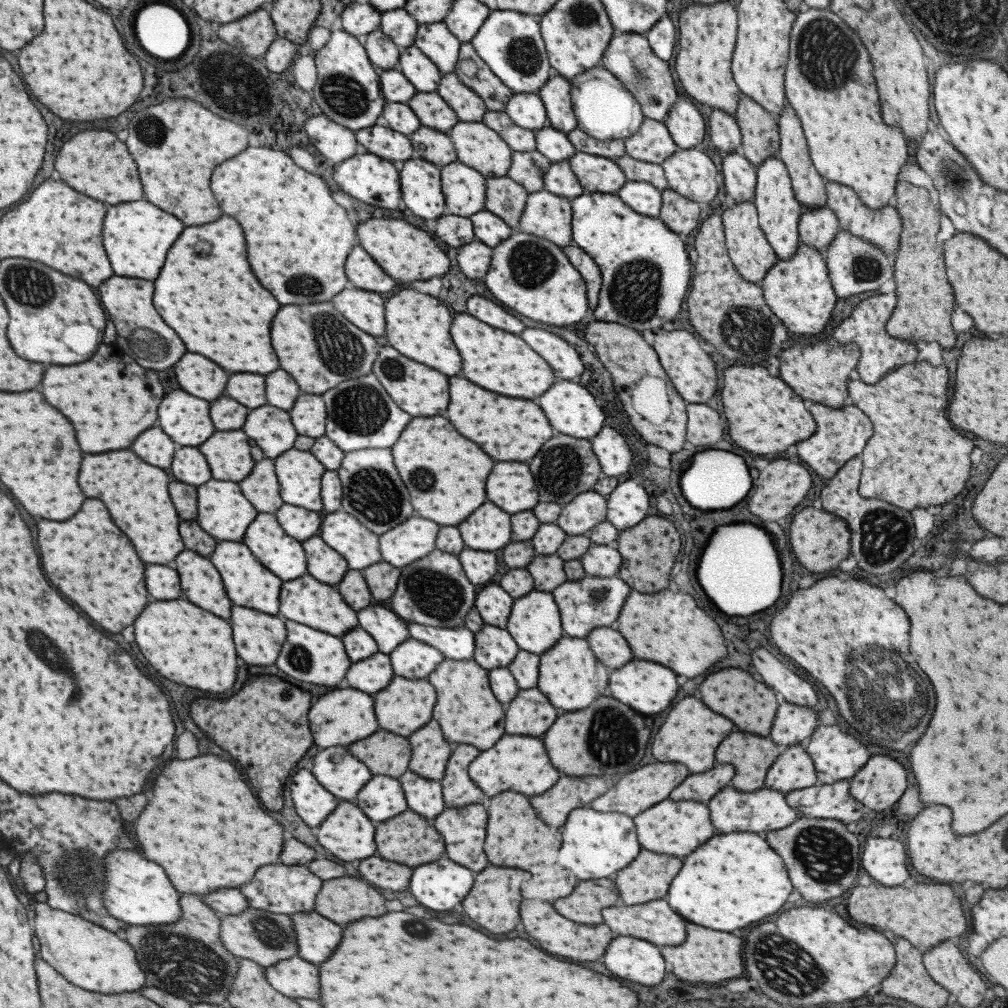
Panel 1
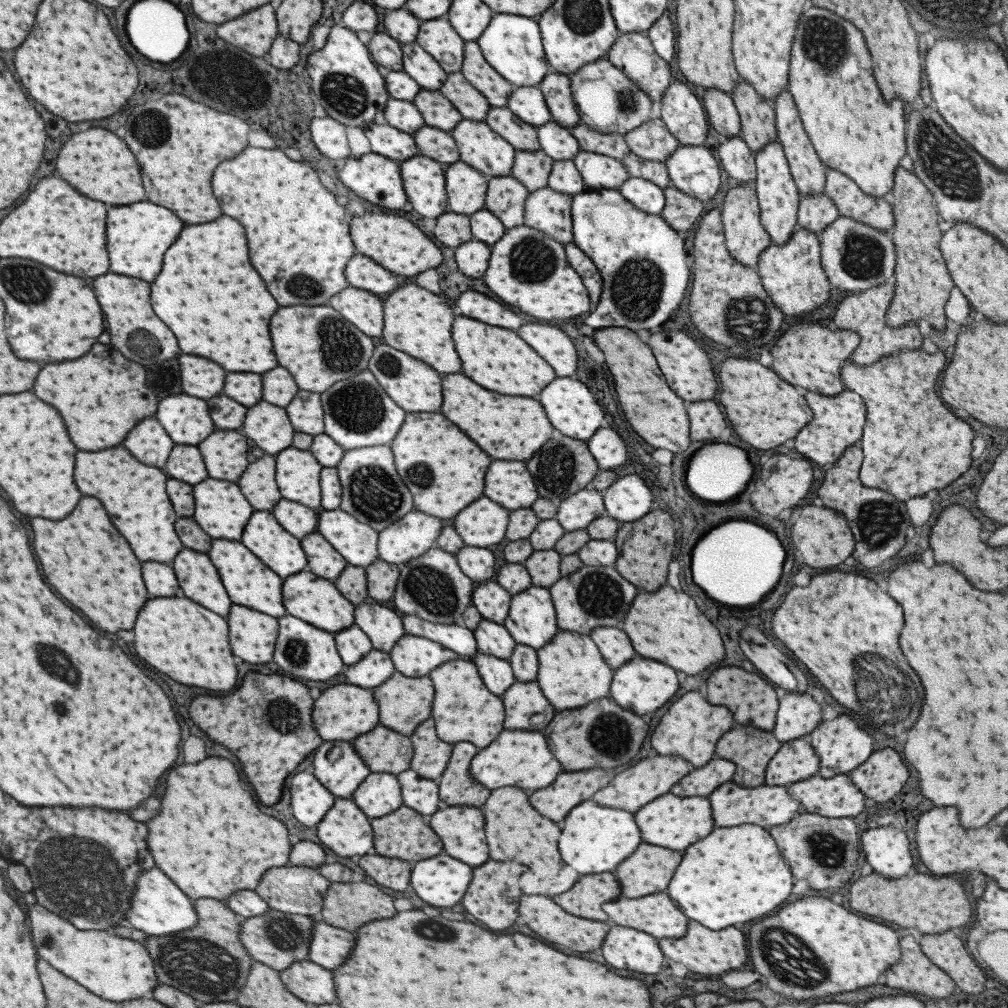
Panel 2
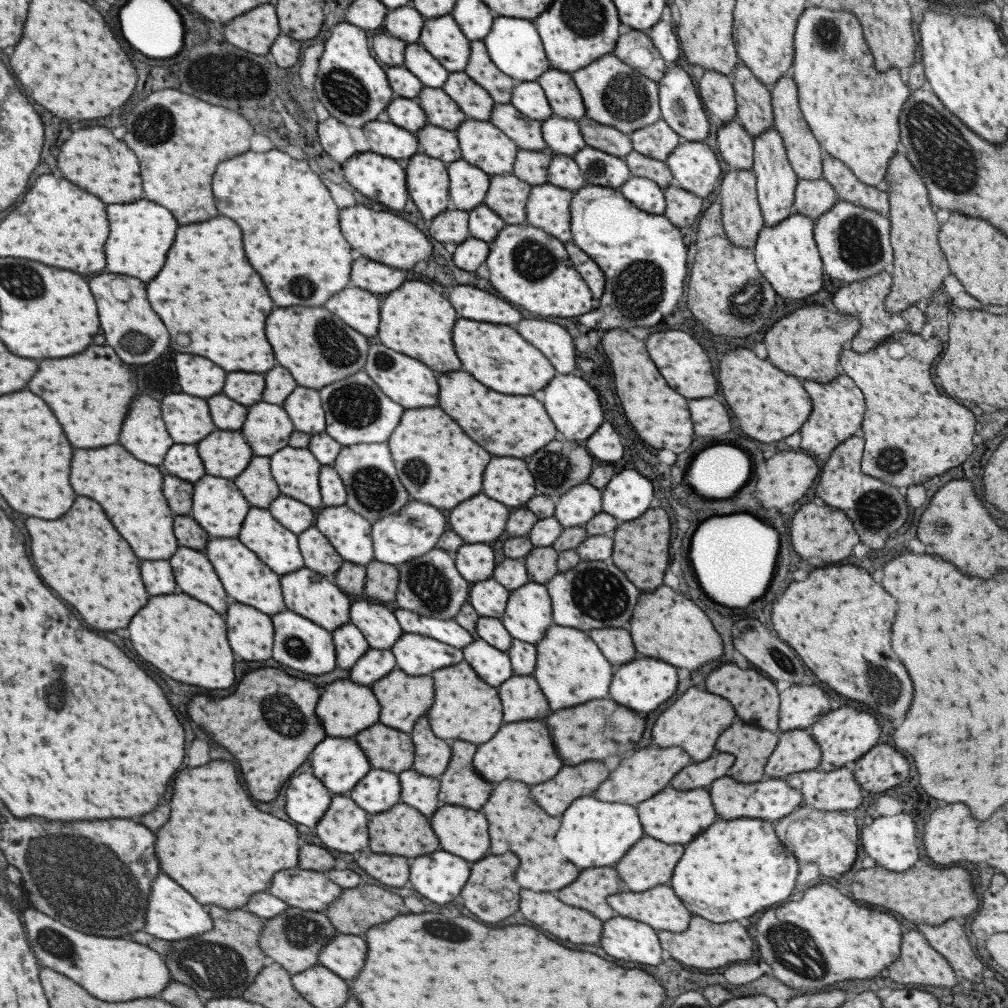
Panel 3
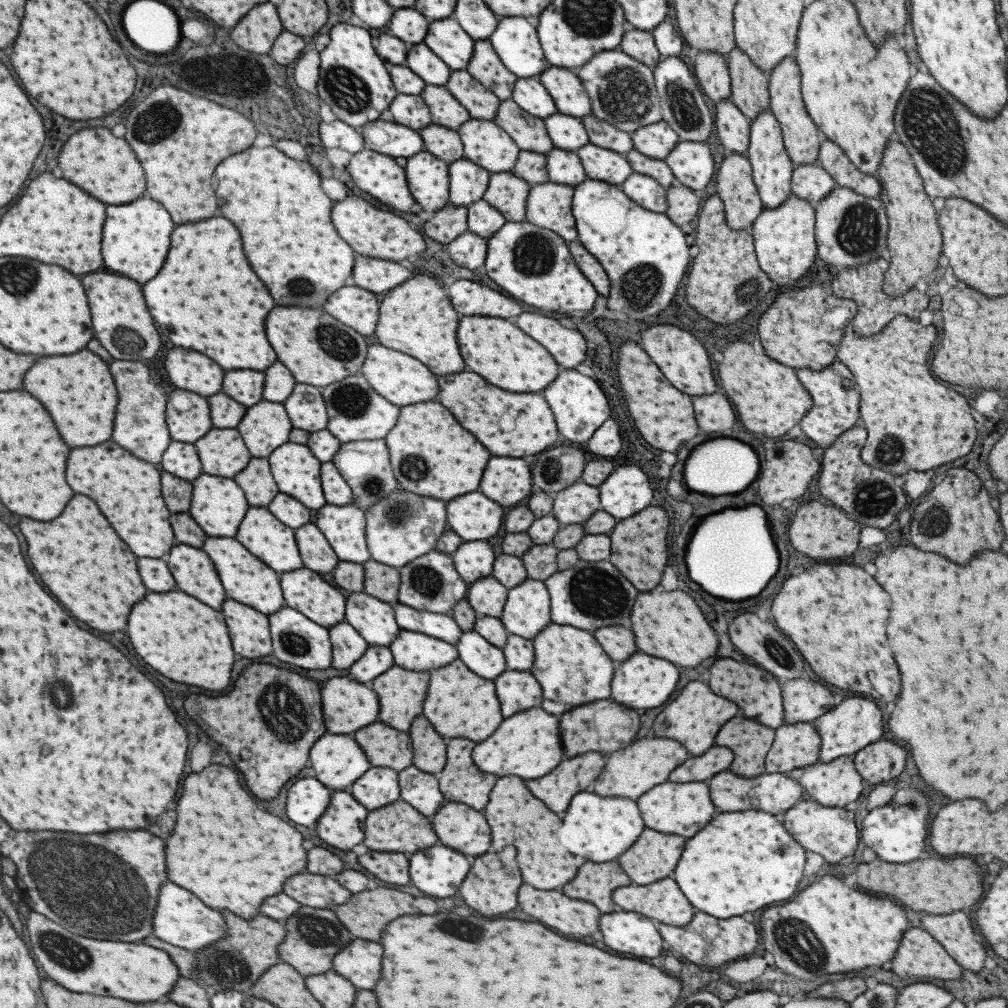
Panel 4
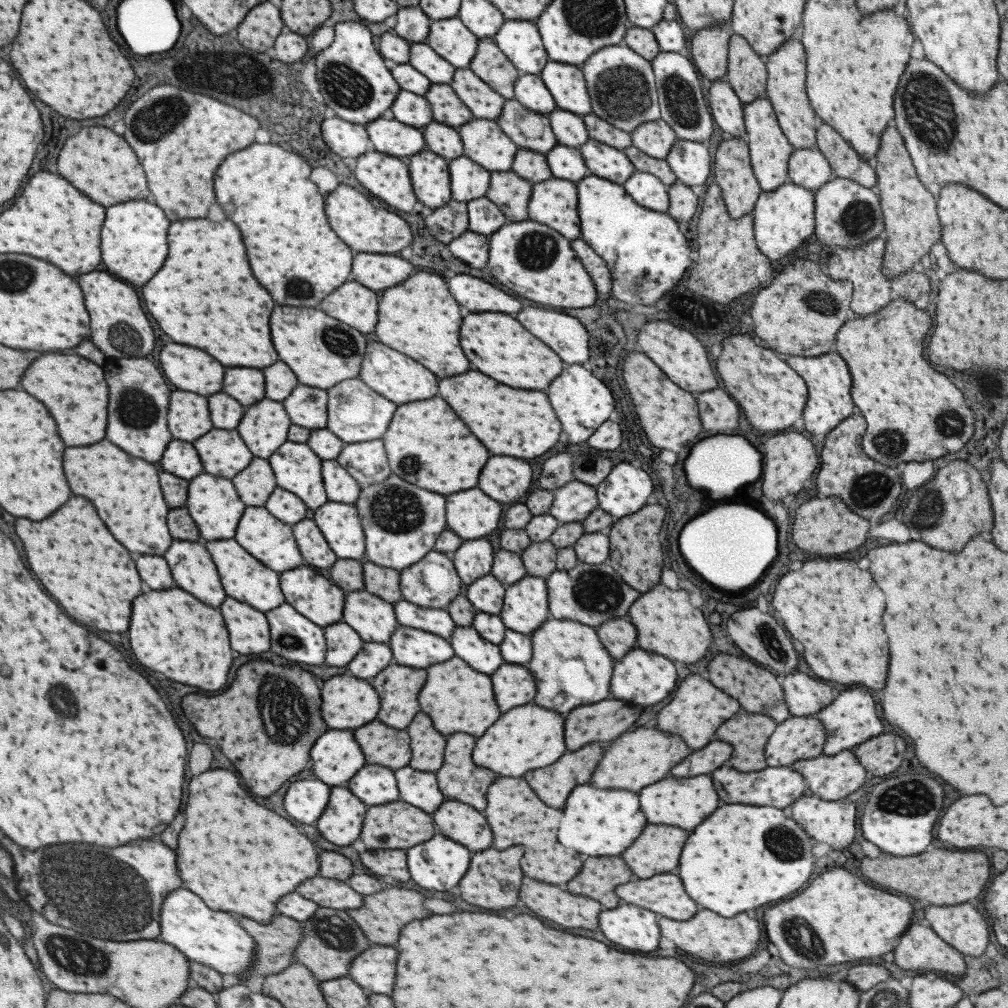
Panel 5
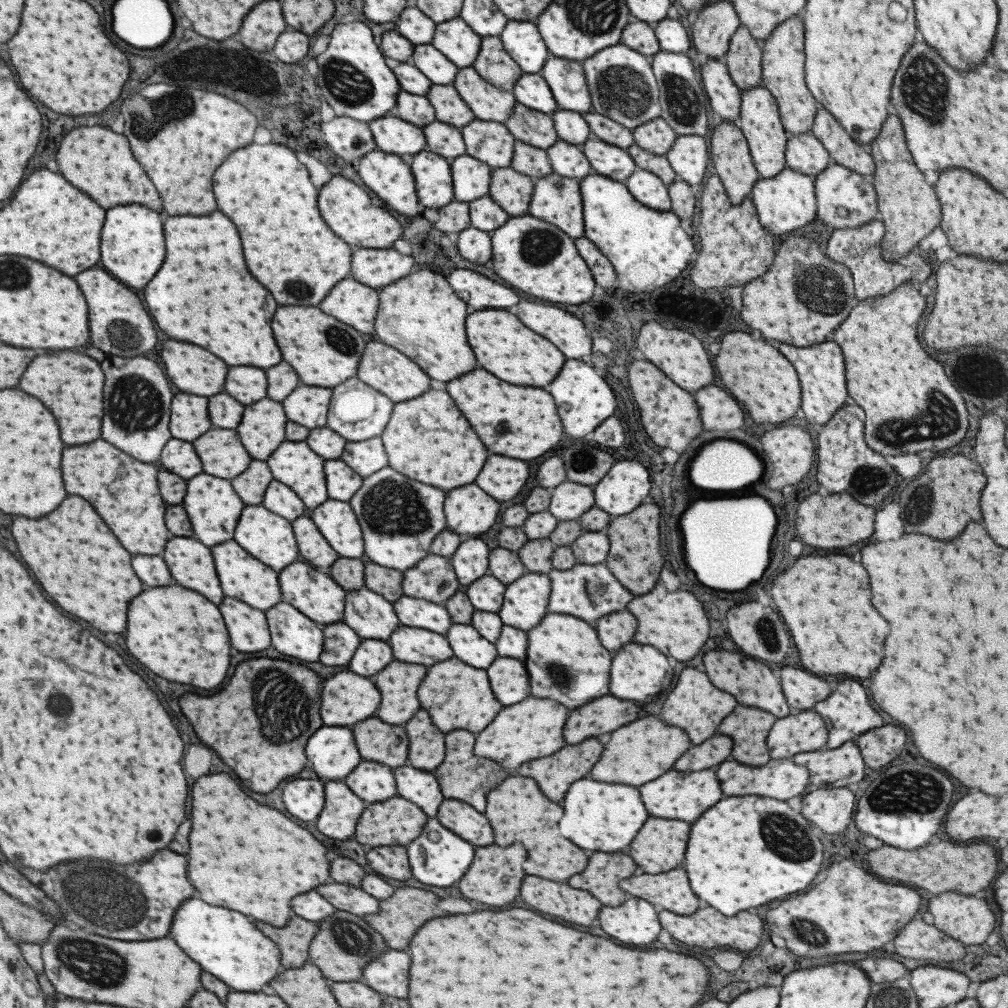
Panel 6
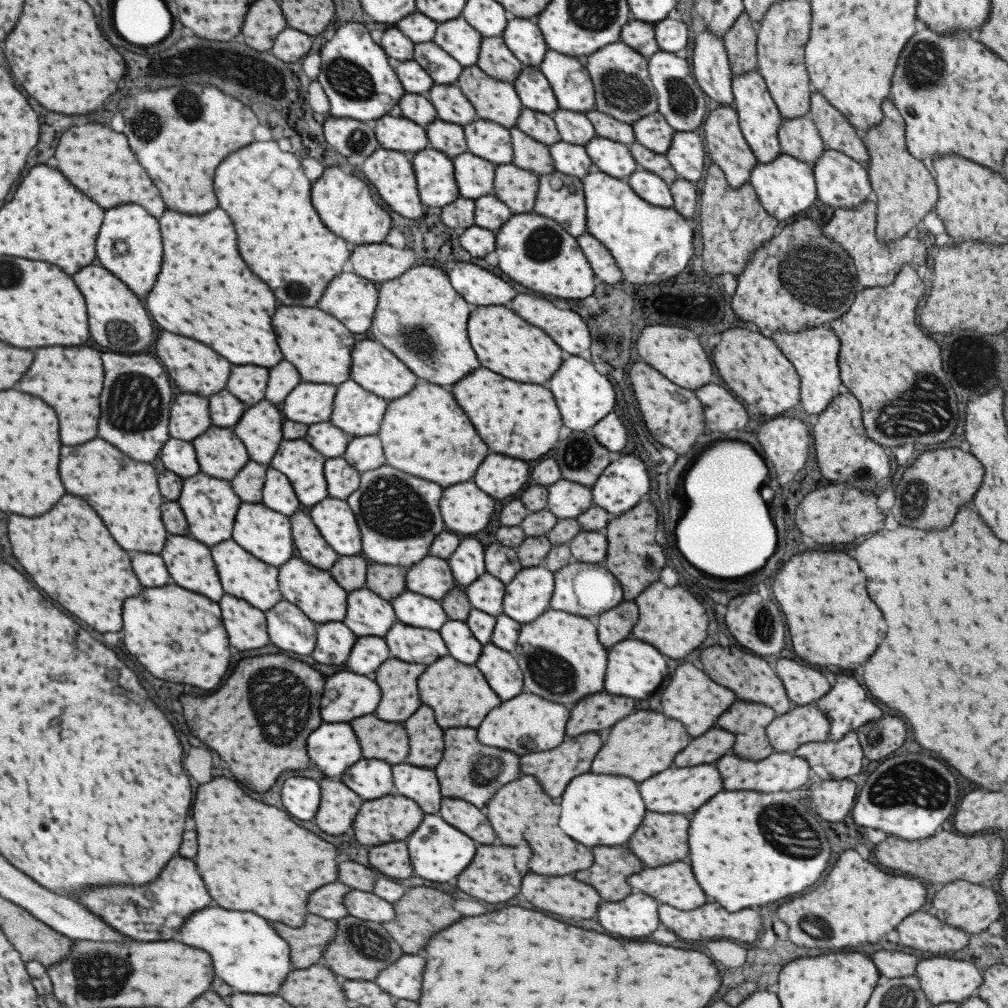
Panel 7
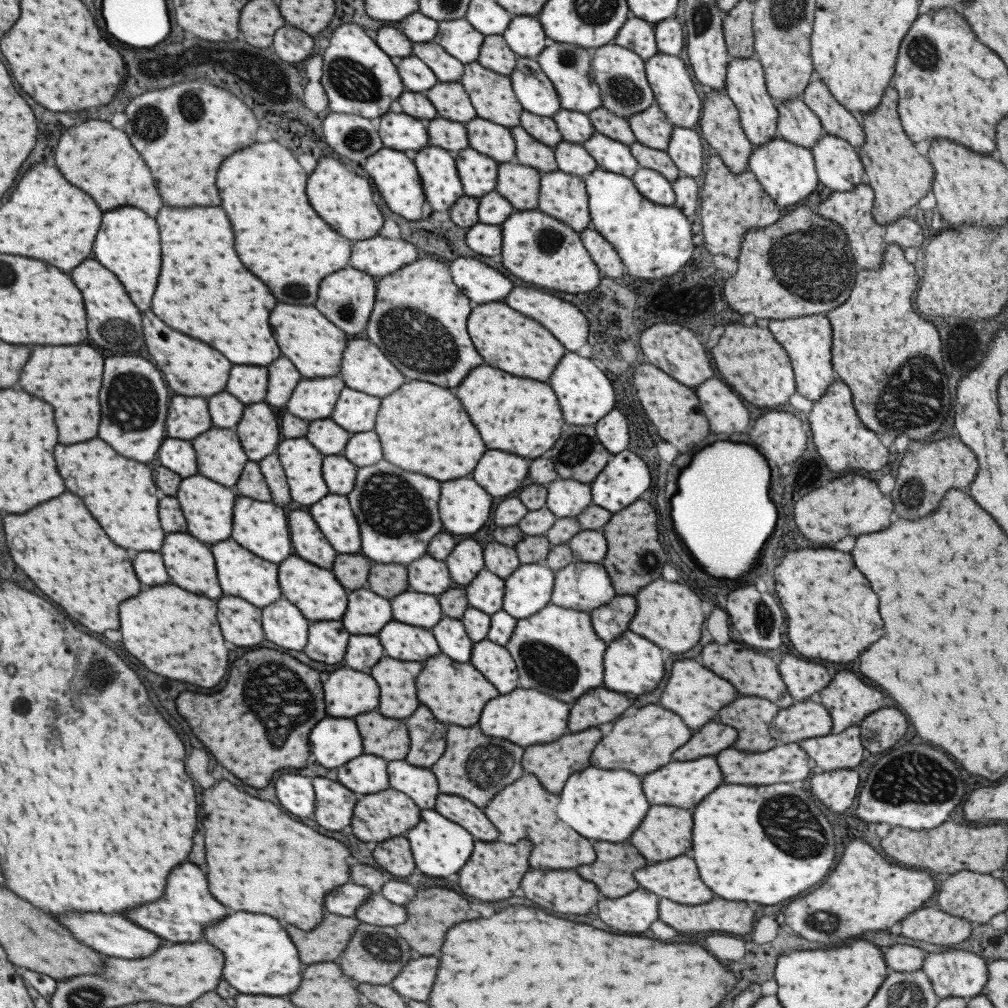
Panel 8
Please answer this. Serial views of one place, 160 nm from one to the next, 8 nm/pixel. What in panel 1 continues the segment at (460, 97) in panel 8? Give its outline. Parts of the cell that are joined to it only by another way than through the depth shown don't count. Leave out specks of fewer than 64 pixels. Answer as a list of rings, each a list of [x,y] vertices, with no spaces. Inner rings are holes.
[[[416,92],[405,104],[415,112],[423,126],[435,128],[439,132],[449,130],[458,121],[456,114],[436,92]]]

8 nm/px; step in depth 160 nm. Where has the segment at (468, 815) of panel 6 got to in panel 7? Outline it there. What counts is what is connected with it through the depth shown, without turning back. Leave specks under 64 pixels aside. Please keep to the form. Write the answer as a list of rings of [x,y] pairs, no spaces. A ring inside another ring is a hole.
[[[442,797],[437,814],[443,822],[455,826],[459,832],[467,834],[471,840],[475,840],[479,844],[495,842],[495,834],[487,822],[487,818],[469,802]]]

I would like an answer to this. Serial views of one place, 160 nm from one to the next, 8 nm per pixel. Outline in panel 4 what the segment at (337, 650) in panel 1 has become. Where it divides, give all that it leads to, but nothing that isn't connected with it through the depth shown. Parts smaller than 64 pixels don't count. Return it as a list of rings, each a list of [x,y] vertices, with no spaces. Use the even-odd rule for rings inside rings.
[[[281,608],[275,614],[269,614],[267,618],[269,618],[269,632],[273,642],[273,656],[277,660],[307,670],[323,670],[331,664],[331,644],[325,628],[315,626],[315,622],[303,618],[303,614],[291,608]]]

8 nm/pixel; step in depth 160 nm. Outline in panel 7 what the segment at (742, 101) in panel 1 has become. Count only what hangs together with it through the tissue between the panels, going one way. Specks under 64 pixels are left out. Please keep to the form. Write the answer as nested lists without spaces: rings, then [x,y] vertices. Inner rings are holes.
[[[743,12],[721,37],[732,75],[756,69],[755,26]]]

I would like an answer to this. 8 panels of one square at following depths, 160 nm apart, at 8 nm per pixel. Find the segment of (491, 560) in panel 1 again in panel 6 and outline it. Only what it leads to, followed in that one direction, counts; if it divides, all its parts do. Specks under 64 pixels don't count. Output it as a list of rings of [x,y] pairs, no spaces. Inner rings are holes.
[[[478,538],[460,542],[451,554],[451,566],[453,566],[456,579],[459,584],[468,585],[477,578],[488,574],[487,546]]]

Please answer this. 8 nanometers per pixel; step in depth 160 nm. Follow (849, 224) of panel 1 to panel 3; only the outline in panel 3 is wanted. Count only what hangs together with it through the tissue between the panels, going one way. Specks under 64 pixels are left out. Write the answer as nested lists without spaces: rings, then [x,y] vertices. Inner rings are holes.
[[[823,153],[821,177],[831,185],[837,199],[884,216],[887,215],[887,193],[875,189],[875,186],[867,186],[859,182],[843,162],[830,154]]]

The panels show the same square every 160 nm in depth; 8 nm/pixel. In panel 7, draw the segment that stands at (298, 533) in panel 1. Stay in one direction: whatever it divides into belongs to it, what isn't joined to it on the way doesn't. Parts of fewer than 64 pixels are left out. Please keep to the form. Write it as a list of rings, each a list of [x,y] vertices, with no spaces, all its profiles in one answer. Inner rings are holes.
[[[267,468],[261,502],[267,508],[271,508],[271,510],[286,517],[291,516],[299,508],[297,497],[291,490],[291,483],[287,482],[287,478],[273,468]]]

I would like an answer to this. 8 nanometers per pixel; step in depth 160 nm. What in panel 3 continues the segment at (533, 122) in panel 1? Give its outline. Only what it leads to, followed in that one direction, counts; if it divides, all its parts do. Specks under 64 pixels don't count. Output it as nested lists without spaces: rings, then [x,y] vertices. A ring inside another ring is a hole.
[[[536,81],[517,82],[510,91],[508,103],[524,117],[541,122],[553,116],[544,92]]]

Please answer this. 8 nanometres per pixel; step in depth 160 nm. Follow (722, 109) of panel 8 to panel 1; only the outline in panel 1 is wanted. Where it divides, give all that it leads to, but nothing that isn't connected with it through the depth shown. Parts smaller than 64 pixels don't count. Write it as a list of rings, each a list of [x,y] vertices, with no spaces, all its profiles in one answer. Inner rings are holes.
[[[745,200],[735,204],[732,208],[726,208],[720,217],[724,228],[724,245],[734,269],[743,280],[760,284],[765,273],[775,264],[777,258],[758,225],[755,206],[751,200]]]

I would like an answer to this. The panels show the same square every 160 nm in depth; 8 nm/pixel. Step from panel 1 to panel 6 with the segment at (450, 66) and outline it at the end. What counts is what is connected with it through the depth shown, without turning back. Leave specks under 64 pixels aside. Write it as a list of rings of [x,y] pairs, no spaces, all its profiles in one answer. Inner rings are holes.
[[[458,16],[445,22],[436,23],[431,39],[434,46],[449,62],[465,68],[472,66],[480,47],[480,37]]]

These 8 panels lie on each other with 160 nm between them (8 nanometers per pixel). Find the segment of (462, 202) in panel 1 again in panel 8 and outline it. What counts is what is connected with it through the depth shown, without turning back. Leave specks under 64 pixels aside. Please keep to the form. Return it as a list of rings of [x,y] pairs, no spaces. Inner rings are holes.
[[[465,148],[455,154],[455,168],[465,196],[478,198],[494,190],[497,164],[491,158]]]

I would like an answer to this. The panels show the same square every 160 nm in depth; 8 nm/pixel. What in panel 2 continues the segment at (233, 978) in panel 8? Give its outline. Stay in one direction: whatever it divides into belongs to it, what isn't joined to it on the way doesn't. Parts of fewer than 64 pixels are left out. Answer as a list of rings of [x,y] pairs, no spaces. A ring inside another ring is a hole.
[[[151,868],[135,878],[134,893],[130,896],[124,920],[132,929],[151,936],[163,936],[190,929],[197,917],[189,898],[159,868]]]

